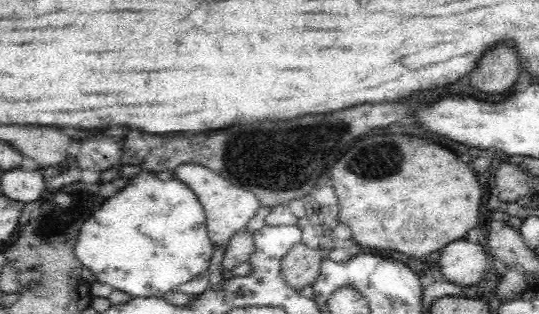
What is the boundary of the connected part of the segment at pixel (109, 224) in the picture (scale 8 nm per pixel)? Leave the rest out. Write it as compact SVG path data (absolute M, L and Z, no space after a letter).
M151 172L136 175L119 195L104 199L99 209L81 226L74 247L77 259L93 271L96 281L107 283L132 298L162 298L168 291L176 291L179 285L207 271L215 248L208 236L204 210L194 191L176 177L161 181Z

